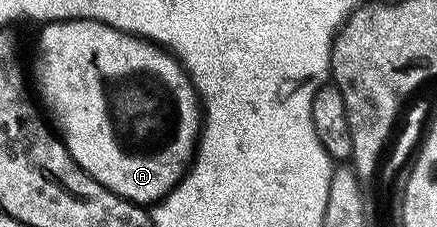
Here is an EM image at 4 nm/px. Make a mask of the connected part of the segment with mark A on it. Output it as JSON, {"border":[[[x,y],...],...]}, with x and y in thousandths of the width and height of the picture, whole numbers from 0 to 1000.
{"border":[[[151,79],[144,97],[103,97],[89,119],[89,132],[92,154],[82,167],[82,242],[73,256],[73,308],[69,291],[69,361],[87,419],[89,463],[105,489],[117,551],[146,621],[146,643],[160,670],[160,687],[169,687],[176,722],[208,784],[224,793],[224,811],[233,811],[252,846],[268,855],[272,872],[314,899],[364,890],[410,811],[416,775],[430,762],[430,740],[449,687],[449,634],[458,621],[462,471],[444,370],[430,348],[421,295],[412,286],[400,247],[359,203],[355,185],[336,185],[314,150],[291,150],[277,132],[265,132],[238,97],[217,97],[213,79]]]}

